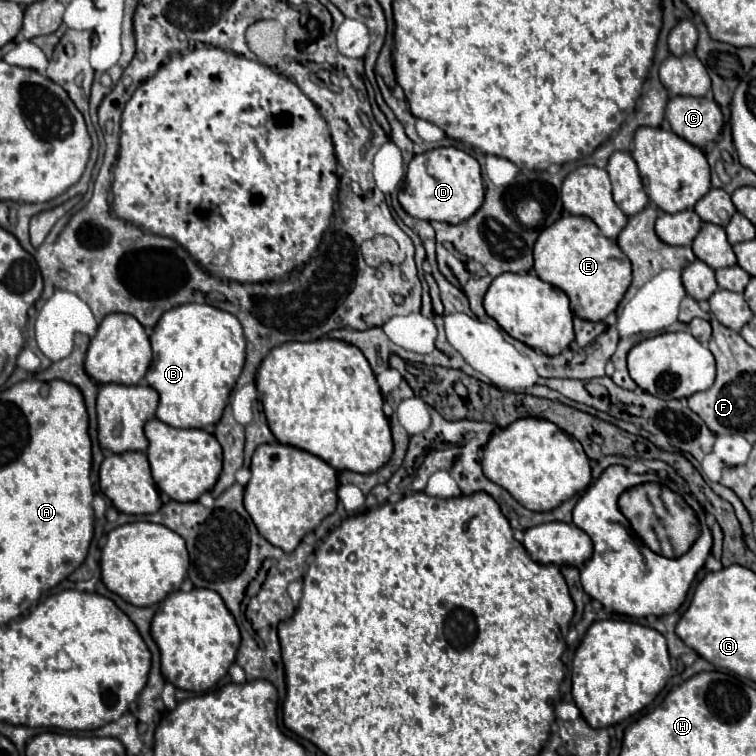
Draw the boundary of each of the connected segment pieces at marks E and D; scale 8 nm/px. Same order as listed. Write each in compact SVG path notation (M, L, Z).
M562 215L538 235L534 271L542 281L562 289L570 299L572 313L586 321L604 321L614 313L632 281L628 257L600 233L592 219L582 215Z
M438 147L414 155L414 159L408 163L406 183L398 193L398 201L404 211L416 219L458 225L472 217L484 201L480 163L456 147Z

